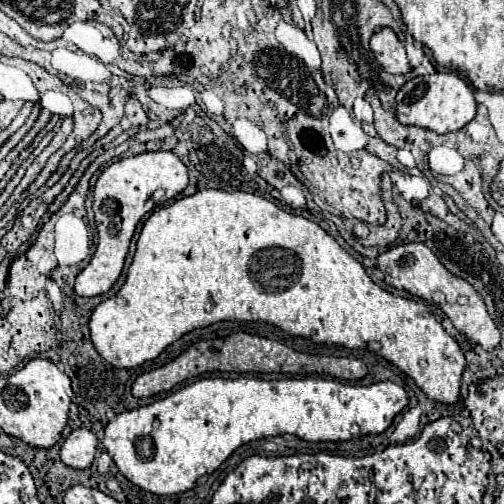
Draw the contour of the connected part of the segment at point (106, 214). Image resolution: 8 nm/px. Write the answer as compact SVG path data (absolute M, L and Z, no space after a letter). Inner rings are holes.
M151 151L119 159L101 173L93 189L93 215L99 243L89 265L77 275L75 291L81 297L101 295L111 289L111 285L121 275L131 237L141 217L151 213L151 209L157 205L177 197L187 187L187 179L187 167L171 151Z

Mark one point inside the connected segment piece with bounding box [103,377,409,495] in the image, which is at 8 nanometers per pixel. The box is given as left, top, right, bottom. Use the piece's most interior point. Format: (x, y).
(165, 447)

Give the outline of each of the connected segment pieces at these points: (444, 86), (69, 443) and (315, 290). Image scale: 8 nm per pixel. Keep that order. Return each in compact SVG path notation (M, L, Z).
M429 73L429 75L409 79L397 91L395 101L397 101L395 117L399 119L399 123L417 125L435 131L439 135L459 131L477 113L477 101L473 97L473 91L467 85L467 81L461 79L457 73Z
M75 429L61 447L61 461L75 469L89 469L97 453L97 437L89 429Z
M201 189L151 213L139 233L137 251L127 269L125 283L117 295L95 307L89 329L97 353L107 363L131 369L155 359L185 333L219 321L263 321L281 327L293 337L307 337L313 343L343 345L349 349L379 341L379 355L409 375L429 399L441 403L457 403L459 399L465 355L423 301L397 297L375 285L363 265L317 223L283 211L261 195Z

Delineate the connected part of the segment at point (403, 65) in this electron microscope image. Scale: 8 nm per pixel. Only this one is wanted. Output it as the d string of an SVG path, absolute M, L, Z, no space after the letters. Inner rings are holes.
M383 27L371 37L371 51L387 73L407 73L411 69L405 47L391 27Z

